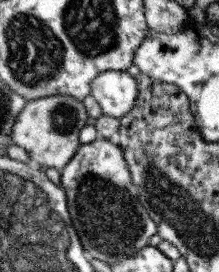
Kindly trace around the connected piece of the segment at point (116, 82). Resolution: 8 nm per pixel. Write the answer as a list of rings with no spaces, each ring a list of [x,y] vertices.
[[[126,71],[100,72],[90,84],[90,95],[101,108],[101,115],[120,119],[125,116],[136,99],[135,78]]]

